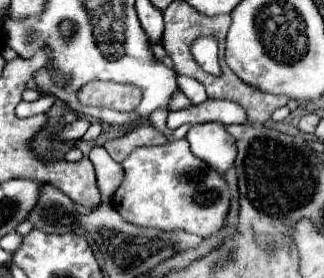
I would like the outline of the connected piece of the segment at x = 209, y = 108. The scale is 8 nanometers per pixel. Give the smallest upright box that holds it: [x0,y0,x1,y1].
[167,100,246,130]

